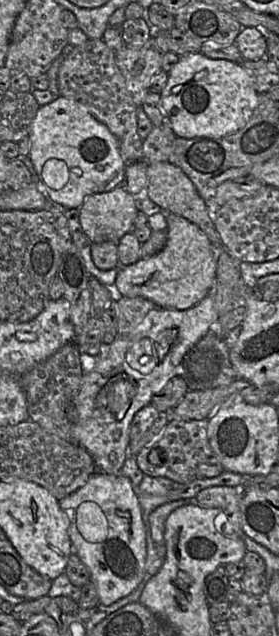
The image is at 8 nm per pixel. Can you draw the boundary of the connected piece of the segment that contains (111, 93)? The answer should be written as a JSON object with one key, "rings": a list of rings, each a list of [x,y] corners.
{"rings":[[[88,39],[84,44],[74,46],[64,59],[58,71],[58,88],[61,96],[71,98],[87,107],[90,113],[107,126],[119,141],[119,149],[126,165],[143,159],[143,140],[137,132],[137,108],[132,95],[126,87],[126,81],[117,66],[115,52],[101,39]]]}

